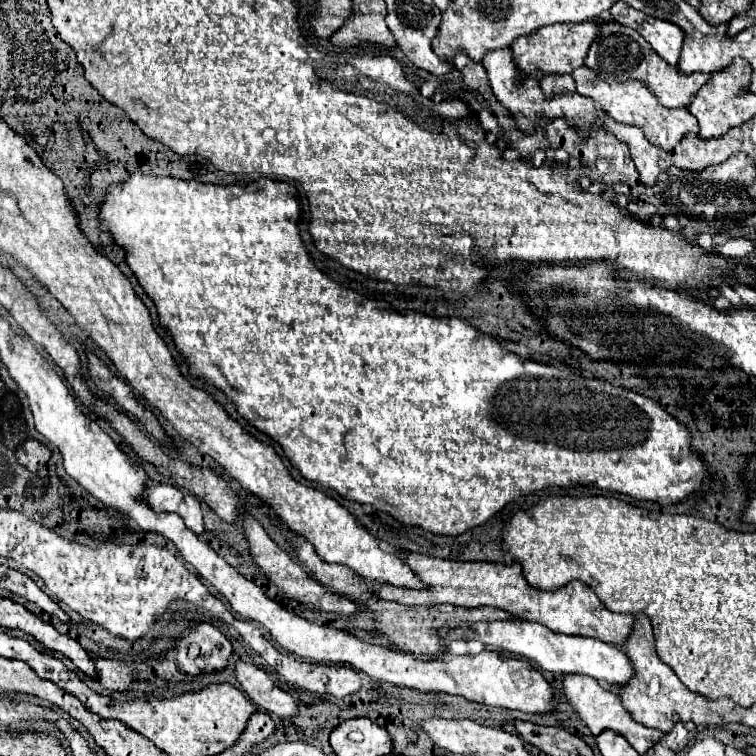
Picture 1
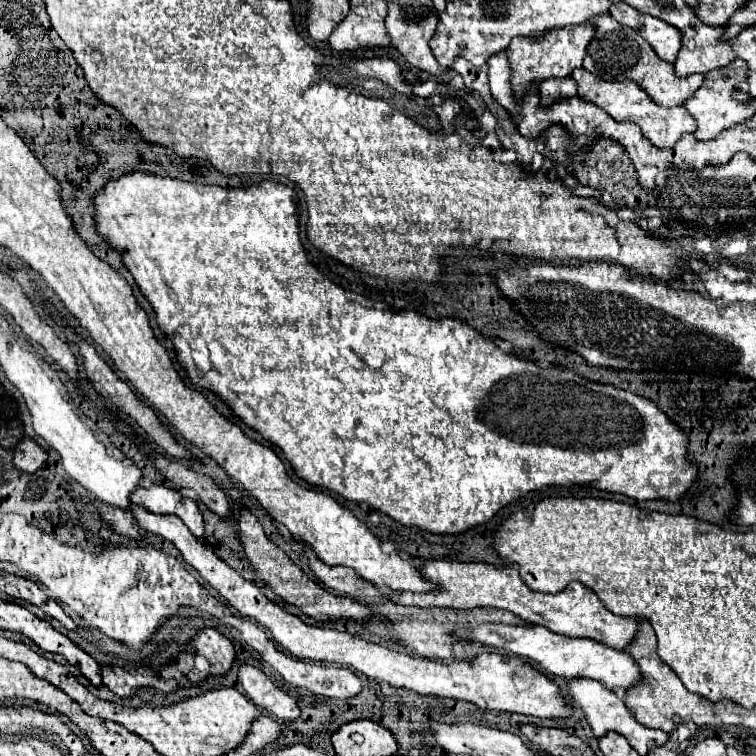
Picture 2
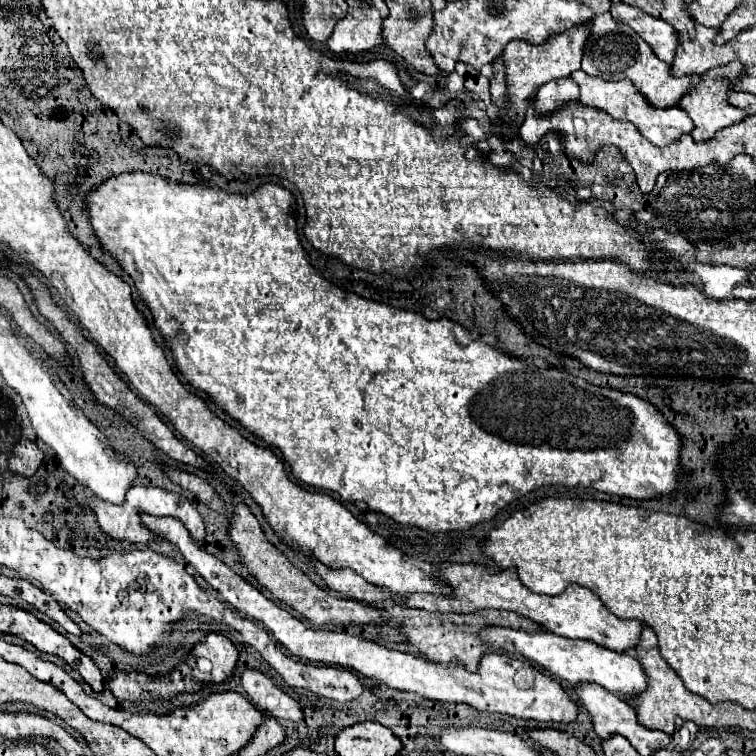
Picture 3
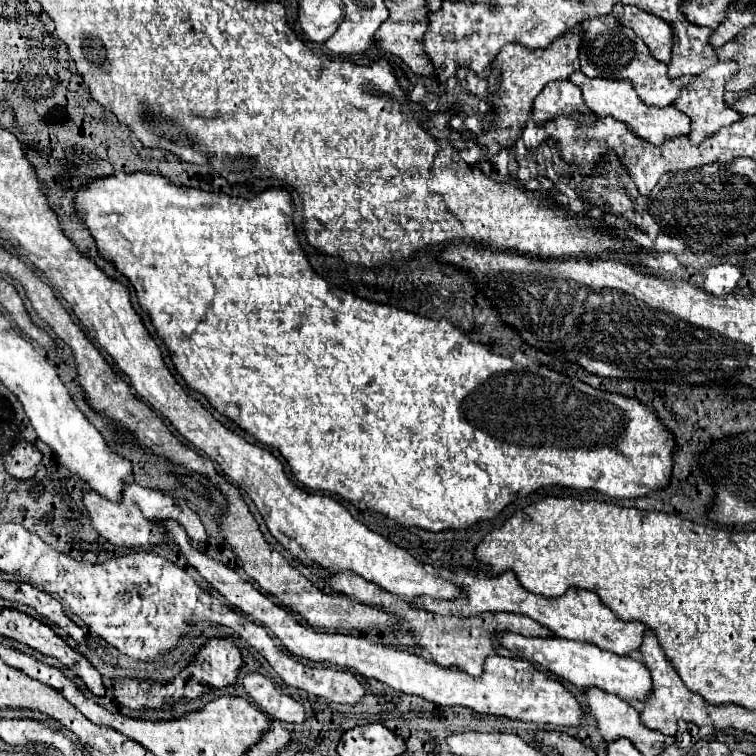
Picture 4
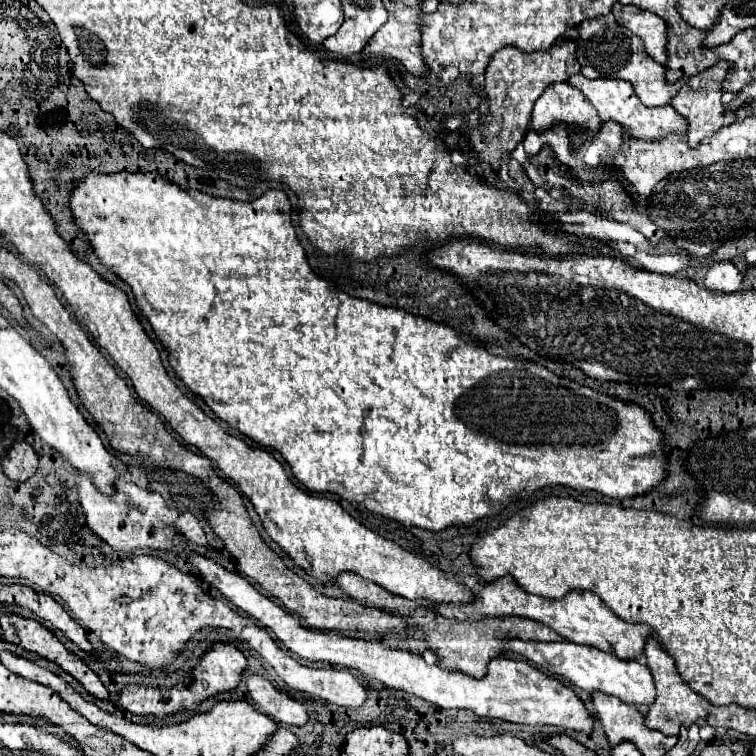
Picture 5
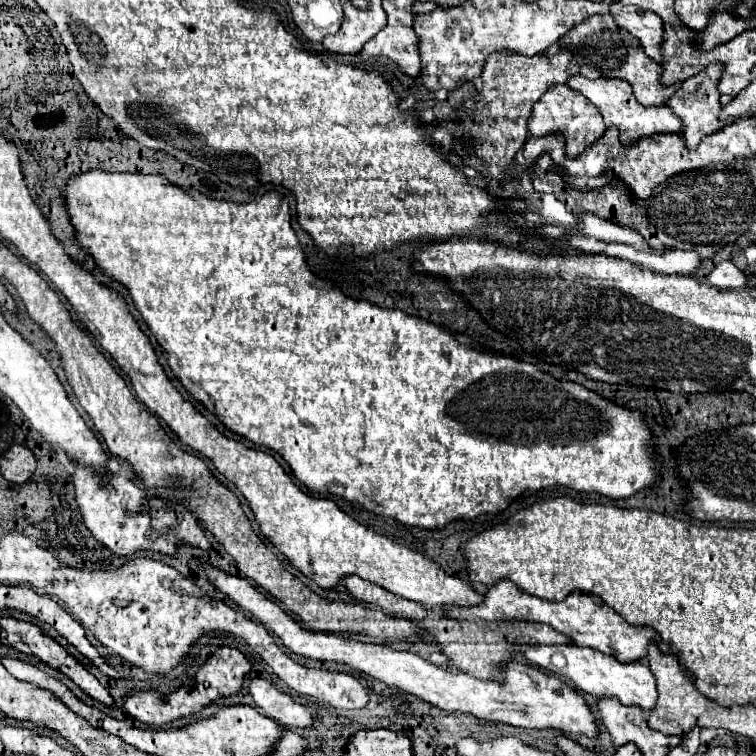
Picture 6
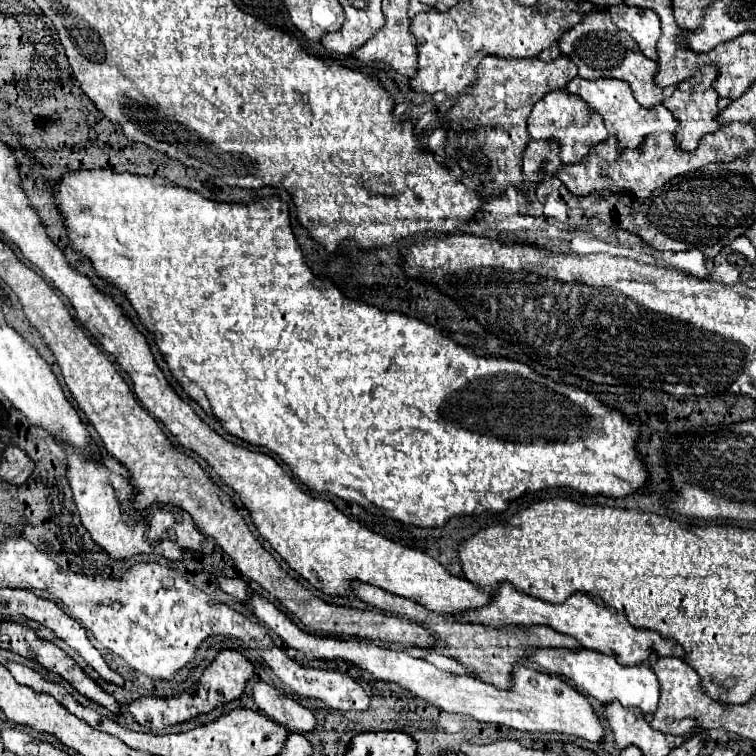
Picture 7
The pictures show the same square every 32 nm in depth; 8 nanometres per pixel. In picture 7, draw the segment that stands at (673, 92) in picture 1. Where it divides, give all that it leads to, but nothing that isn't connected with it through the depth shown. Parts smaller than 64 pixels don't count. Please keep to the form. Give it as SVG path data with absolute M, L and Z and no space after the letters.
M592 12L586 14L582 18L582 22L578 22L572 30L568 30L560 40L558 40L560 52L568 54L574 64L578 66L578 76L586 78L586 80L596 80L596 78L618 78L630 84L634 98L638 100L638 104L642 104L644 108L652 108L656 104L662 104L664 100L668 100L674 92L674 86L670 88L660 88L656 84L656 62L648 60L640 48L636 48L636 42L632 40L632 36L628 36L628 32L618 30L616 24L612 24L612 18L608 16L608 12Z

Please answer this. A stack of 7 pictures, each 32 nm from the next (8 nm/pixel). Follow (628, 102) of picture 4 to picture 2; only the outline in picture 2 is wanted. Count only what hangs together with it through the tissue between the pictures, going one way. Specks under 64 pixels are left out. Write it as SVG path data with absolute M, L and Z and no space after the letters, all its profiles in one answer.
M576 68L572 72L572 78L578 84L578 96L584 96L584 100L590 100L596 106L604 108L618 122L632 122L632 124L640 126L642 134L658 148L672 148L672 144L676 144L676 140L680 140L680 136L696 130L696 122L692 122L692 116L688 114L688 110L684 106L662 108L648 96L648 92L644 92L644 88L640 88L640 84L634 84L632 80L606 82L606 80L600 80L598 76L592 76L592 72L588 72L584 68Z

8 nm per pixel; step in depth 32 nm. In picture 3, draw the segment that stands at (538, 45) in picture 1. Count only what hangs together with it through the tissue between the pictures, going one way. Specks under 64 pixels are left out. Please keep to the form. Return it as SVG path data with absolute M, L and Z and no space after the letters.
M580 26L580 28L568 28L568 32L558 32L556 36L548 38L548 44L540 44L536 48L532 48L532 44L524 44L524 40L512 40L504 48L502 58L506 62L508 100L512 102L512 106L508 110L504 110L502 116L506 122L512 122L512 134L518 132L518 124L524 120L526 104L538 92L538 88L542 84L546 84L548 80L568 78L574 70L580 68L580 60L582 60L584 44L586 44L588 36L590 36L590 28Z

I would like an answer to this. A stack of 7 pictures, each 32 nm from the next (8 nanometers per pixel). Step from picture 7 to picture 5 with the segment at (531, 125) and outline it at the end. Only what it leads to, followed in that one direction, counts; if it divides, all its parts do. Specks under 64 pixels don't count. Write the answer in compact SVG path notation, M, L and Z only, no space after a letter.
M570 82L550 84L542 92L542 96L534 104L530 124L534 130L546 130L560 120L574 126L584 126L586 130L590 128L590 132L594 132L602 122L596 110L586 102L582 92L578 88L572 88Z

